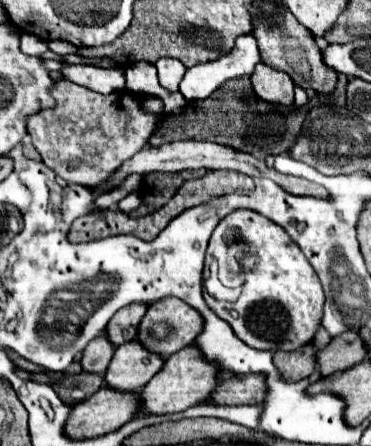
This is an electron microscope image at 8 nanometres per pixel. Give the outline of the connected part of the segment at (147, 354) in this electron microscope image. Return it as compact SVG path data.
M138 338L116 348L116 354L104 374L104 380L114 390L140 392L152 376L156 376L164 366L160 354L150 352Z

